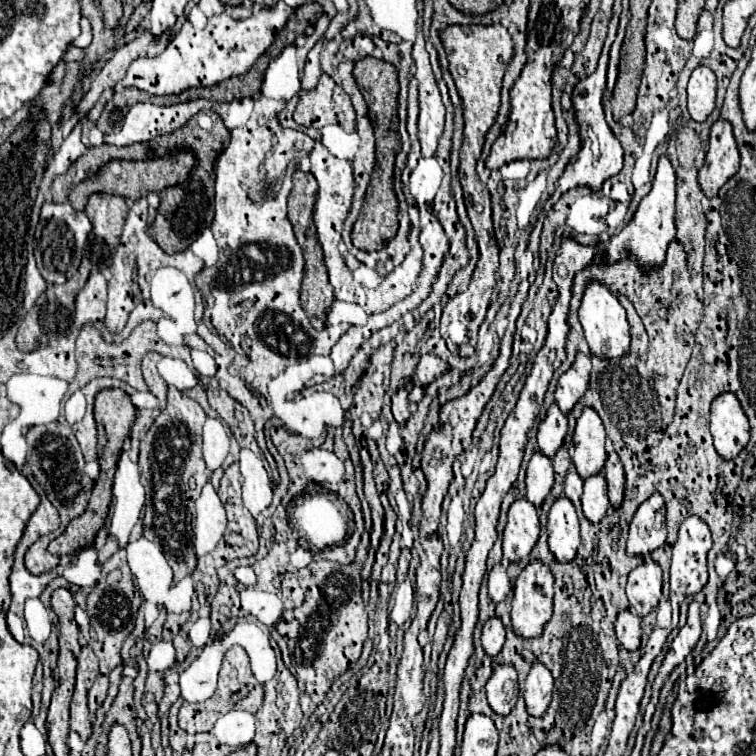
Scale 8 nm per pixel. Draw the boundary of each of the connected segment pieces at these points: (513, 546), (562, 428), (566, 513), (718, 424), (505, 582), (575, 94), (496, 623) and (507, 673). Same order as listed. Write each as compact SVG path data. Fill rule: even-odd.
M526 497L516 499L510 505L508 521L502 535L504 559L518 561L526 557L530 549L536 545L538 533L540 533L540 523L538 523L536 507Z
M556 403L550 405L546 417L542 419L538 427L538 449L540 453L546 453L548 457L554 457L558 447L562 445L564 437L568 431L568 419L566 415L558 409Z
M558 497L548 511L548 547L558 561L570 561L580 545L578 515L568 497Z
M724 391L712 401L710 431L716 451L726 459L734 459L748 443L748 417L732 391Z
M496 563L488 575L488 593L494 599L494 603L506 599L506 595L510 593L510 577L502 563Z
M620 9L614 11L612 19L610 19L610 25L608 25L608 37L606 37L606 43L604 43L604 49L602 49L602 55L600 55L600 61L598 61L598 67L592 75L580 79L572 91L572 105L574 105L574 115L576 115L576 121L580 125L580 151L578 155L574 157L574 161L570 161L562 173L562 177L558 179L558 187L554 191L554 195L546 201L544 209L540 211L538 215L538 221L530 233L530 239L528 239L528 249L532 249L534 253L538 251L538 243L540 243L540 231L542 231L542 221L546 217L546 211L560 199L560 195L564 195L568 189L576 187L576 185L588 185L592 191L598 191L602 187L602 183L616 175L620 169L622 169L622 161L624 161L624 151L622 151L622 145L620 141L616 139L616 135L612 133L612 129L608 127L606 119L604 119L604 109L602 109L602 93L606 89L606 63L608 63L608 51L610 51L610 45L616 37L616 27L618 27L618 15L620 15Z
M492 615L482 629L482 645L488 655L496 655L504 645L504 625L498 615Z
M502 663L492 669L492 675L486 683L486 695L490 707L498 715L510 713L510 709L516 703L518 697L518 681L516 681L516 669L512 663Z

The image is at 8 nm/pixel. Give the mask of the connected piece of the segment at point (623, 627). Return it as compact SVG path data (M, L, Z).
M630 609L618 613L618 617L616 617L616 637L618 637L620 645L628 651L636 651L640 647L640 637L642 637L640 617L634 615Z

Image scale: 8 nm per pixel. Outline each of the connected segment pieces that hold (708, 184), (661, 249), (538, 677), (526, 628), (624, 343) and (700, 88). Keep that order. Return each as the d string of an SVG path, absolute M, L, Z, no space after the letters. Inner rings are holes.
M718 119L710 129L710 147L706 163L698 173L698 183L706 197L714 197L718 189L738 171L740 153L734 141L732 125L726 119Z
M666 155L660 157L658 161L658 171L652 181L650 193L640 201L634 217L630 223L614 237L610 237L606 245L606 257L610 261L620 261L622 257L628 255L646 255L646 261L638 259L638 265L642 267L660 267L664 263L664 255L668 249L668 243L674 239L676 229L674 229L674 203L676 203L676 175L672 169L672 163Z
M534 663L526 683L524 683L524 699L526 699L526 709L530 715L542 715L552 699L552 673L544 663Z
M538 559L530 561L516 579L512 597L512 625L522 637L538 637L552 617L554 575Z
M588 281L586 291L582 295L582 303L578 309L578 319L584 329L584 337L590 345L590 351L600 357L622 357L628 353L630 345L630 333L628 333L628 321L626 311L620 305L618 297L608 289L608 285L600 281Z
M699 66L688 81L688 111L694 121L704 121L716 107L717 79L714 72Z

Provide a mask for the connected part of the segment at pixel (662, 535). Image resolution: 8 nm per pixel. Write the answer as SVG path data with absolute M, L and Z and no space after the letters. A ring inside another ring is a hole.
M652 493L636 511L630 523L630 537L626 551L630 555L646 555L666 541L666 509L664 497Z

